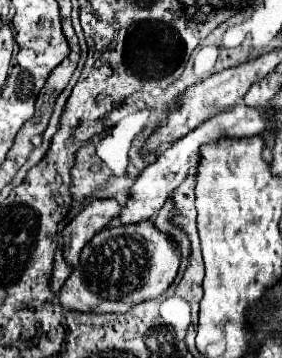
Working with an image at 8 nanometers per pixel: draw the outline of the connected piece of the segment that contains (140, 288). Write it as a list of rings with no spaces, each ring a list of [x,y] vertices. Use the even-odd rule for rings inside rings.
[[[149,221],[101,229],[81,251],[79,265],[61,287],[59,305],[71,311],[125,313],[133,305],[155,299],[167,291],[179,269],[179,251],[171,239]]]

